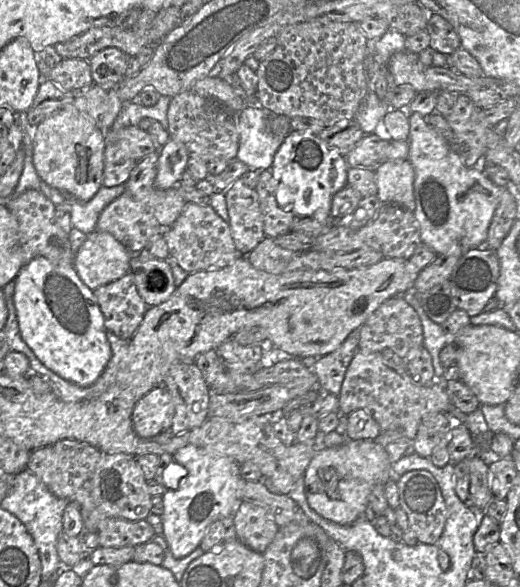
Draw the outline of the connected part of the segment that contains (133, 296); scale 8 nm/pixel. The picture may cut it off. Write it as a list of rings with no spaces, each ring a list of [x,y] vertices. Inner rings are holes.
[[[127,273],[102,285],[93,293],[103,314],[106,331],[111,331],[121,339],[130,339],[148,308],[137,291],[132,274]]]

